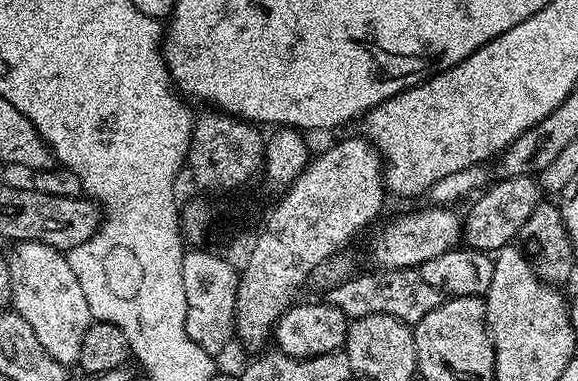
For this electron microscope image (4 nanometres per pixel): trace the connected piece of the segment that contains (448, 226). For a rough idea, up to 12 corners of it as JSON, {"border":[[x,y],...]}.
{"border":[[427,205],[374,238],[384,270],[408,270],[463,241],[457,209]]}

